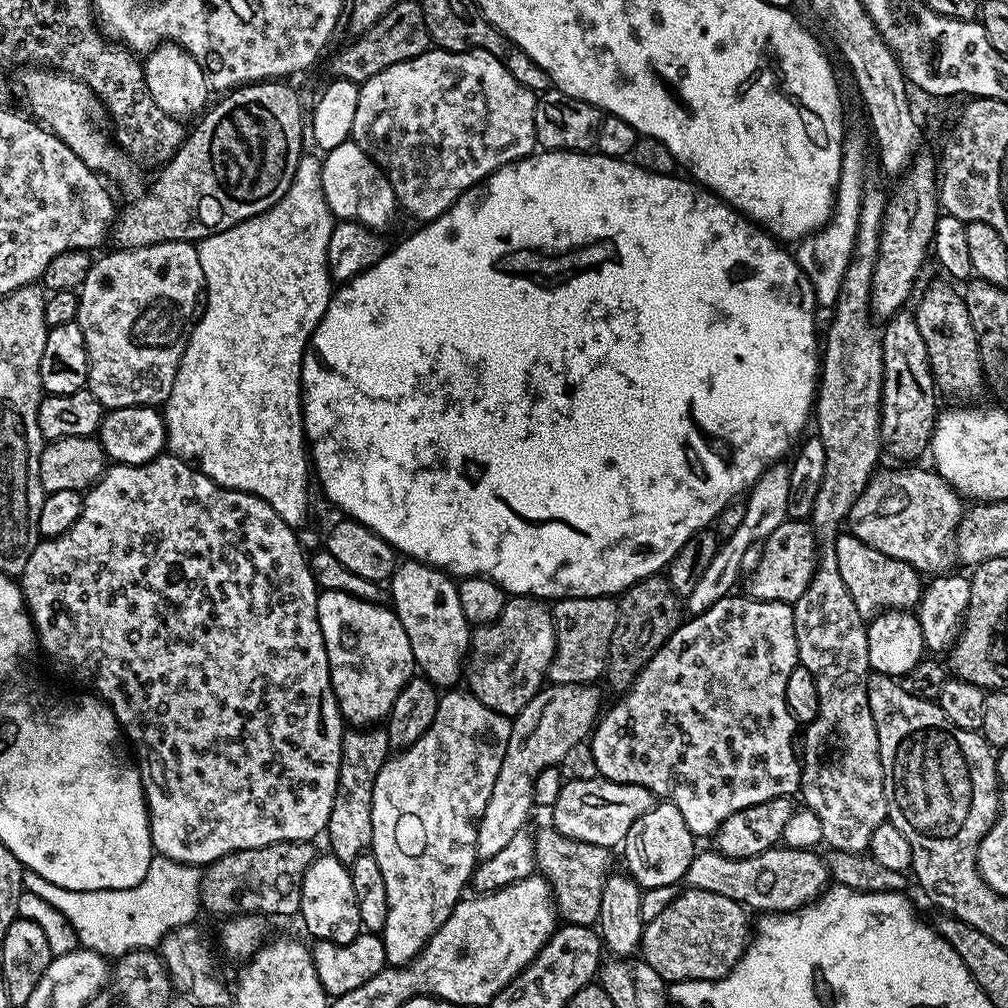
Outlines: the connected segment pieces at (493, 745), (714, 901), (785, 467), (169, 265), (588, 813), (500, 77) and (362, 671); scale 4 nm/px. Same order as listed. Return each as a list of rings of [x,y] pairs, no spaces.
[[[448,690],[441,695],[438,714],[434,718],[434,722],[430,722],[426,734],[422,734],[422,738],[418,738],[418,742],[414,742],[410,747],[389,755],[381,770],[378,771],[376,781],[374,782],[372,804],[373,838],[370,851],[373,856],[378,858],[378,866],[382,870],[382,878],[386,878],[388,913],[386,914],[386,926],[382,933],[382,939],[384,942],[384,959],[392,966],[403,966],[412,961],[428,945],[428,939],[452,917],[452,909],[460,903],[465,895],[464,887],[466,889],[469,887],[472,869],[478,863],[476,854],[476,822],[486,810],[486,802],[490,802],[490,790],[494,790],[494,778],[498,778],[498,770],[502,770],[502,758],[506,754],[506,746],[510,742],[512,720],[509,717],[490,710],[490,706],[478,702],[478,698],[467,690],[456,691],[460,690]]]
[[[685,887],[677,891],[676,896],[654,918],[654,922],[644,925],[644,933],[640,939],[639,955],[666,982],[677,980],[721,980],[727,972],[731,972],[744,956],[744,950],[750,943],[750,920],[749,913],[744,905],[734,902],[730,898],[722,898],[722,894],[714,894],[710,890],[698,890],[697,888]]]
[[[777,462],[759,476],[755,484],[751,485],[744,500],[746,515],[743,516],[738,530],[734,530],[734,534],[727,536],[723,543],[717,547],[710,566],[706,566],[702,578],[698,578],[694,590],[686,597],[686,608],[687,611],[689,608],[689,613],[695,614],[710,610],[710,606],[714,606],[714,602],[733,595],[735,588],[732,587],[739,580],[741,583],[742,580],[740,568],[746,549],[753,542],[767,540],[768,536],[774,534],[774,530],[778,530],[778,526],[782,526],[782,522],[788,519],[788,511],[786,510],[786,497],[788,495],[790,495],[790,467],[787,463]]]
[[[167,240],[161,244],[150,244],[141,248],[122,248],[112,250],[109,256],[104,256],[93,263],[90,274],[86,274],[86,282],[78,289],[80,301],[76,311],[75,323],[82,330],[82,338],[86,342],[88,351],[88,383],[89,392],[98,398],[105,409],[113,408],[143,408],[145,406],[160,406],[167,400],[170,390],[174,386],[174,378],[178,374],[178,366],[182,362],[182,354],[188,345],[188,333],[198,316],[198,309],[202,304],[202,293],[205,291],[202,262],[198,262],[198,247],[187,240]]]
[[[565,779],[558,798],[550,806],[550,824],[566,838],[612,850],[615,844],[616,847],[623,845],[626,834],[630,834],[630,826],[634,826],[634,822],[638,822],[638,818],[642,818],[642,814],[646,814],[646,810],[655,806],[658,800],[646,786],[595,779]]]
[[[429,50],[423,52],[421,56],[418,58],[410,58],[406,62],[398,62],[394,66],[390,66],[386,70],[382,70],[378,74],[374,74],[374,78],[370,78],[369,80],[365,80],[363,84],[359,85],[360,93],[358,94],[358,108],[355,111],[353,130],[351,134],[351,139],[354,141],[357,146],[359,146],[365,154],[371,158],[371,160],[380,165],[381,168],[384,169],[388,181],[390,182],[390,186],[394,190],[394,194],[396,195],[396,203],[399,205],[401,209],[404,208],[409,212],[410,215],[413,216],[414,219],[420,220],[416,222],[427,222],[433,220],[434,218],[438,218],[448,209],[453,202],[456,201],[457,198],[460,197],[462,193],[466,190],[470,190],[474,185],[481,184],[486,177],[490,174],[494,174],[498,171],[502,166],[506,166],[510,162],[514,162],[515,160],[521,160],[523,156],[533,155],[537,151],[538,145],[536,143],[536,131],[534,130],[534,110],[536,109],[536,101],[538,99],[537,93],[530,91],[526,86],[522,86],[522,82],[518,82],[518,78],[514,78],[510,74],[510,70],[506,70],[506,66],[502,66],[502,62],[498,62],[498,58],[494,58],[488,52],[445,52],[443,50]]]
[[[321,591],[316,598],[318,622],[328,655],[328,669],[332,679],[332,689],[340,707],[340,714],[352,726],[376,726],[387,721],[394,706],[394,698],[414,675],[414,661],[410,650],[410,638],[402,630],[402,622],[391,607],[371,604],[341,592]]]

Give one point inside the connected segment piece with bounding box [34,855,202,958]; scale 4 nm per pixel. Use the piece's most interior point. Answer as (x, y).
(112, 923)

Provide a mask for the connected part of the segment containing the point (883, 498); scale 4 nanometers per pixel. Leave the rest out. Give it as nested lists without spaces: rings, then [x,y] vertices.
[[[896,466],[893,472],[877,471],[862,490],[858,502],[852,504],[846,524],[851,535],[858,537],[866,546],[882,550],[890,558],[906,562],[921,574],[944,574],[954,564],[956,547],[956,527],[966,511],[965,501],[959,492],[952,488],[936,471],[920,466]]]

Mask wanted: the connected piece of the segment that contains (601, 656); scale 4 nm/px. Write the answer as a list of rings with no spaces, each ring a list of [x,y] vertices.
[[[565,596],[551,605],[556,653],[547,679],[554,684],[592,684],[606,668],[614,622],[618,622],[617,601],[610,596]]]

